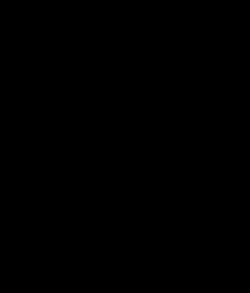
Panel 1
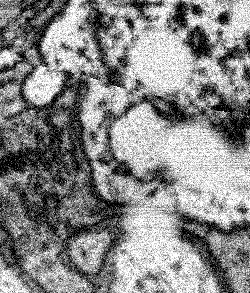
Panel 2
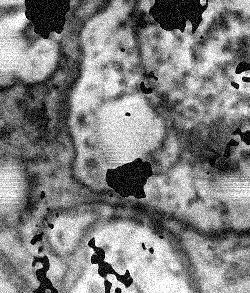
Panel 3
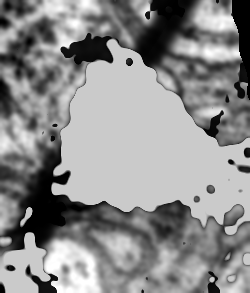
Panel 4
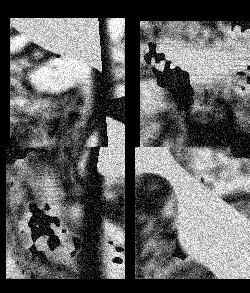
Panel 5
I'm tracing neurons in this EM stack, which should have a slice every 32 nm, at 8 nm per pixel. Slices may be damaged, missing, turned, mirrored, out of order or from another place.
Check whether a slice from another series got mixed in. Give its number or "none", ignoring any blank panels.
none

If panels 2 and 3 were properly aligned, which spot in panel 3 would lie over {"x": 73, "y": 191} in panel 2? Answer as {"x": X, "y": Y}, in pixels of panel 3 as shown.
{"x": 55, "y": 171}

